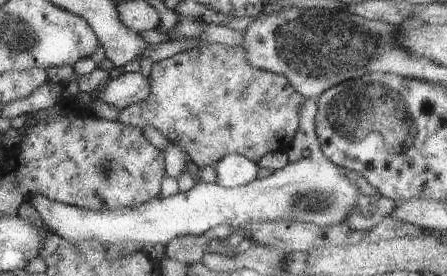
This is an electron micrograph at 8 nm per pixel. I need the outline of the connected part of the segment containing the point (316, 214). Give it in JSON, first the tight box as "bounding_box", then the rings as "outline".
{"bounding_box":[27,142,360,246],"outline":[[[317,142],[311,146],[309,156],[299,158],[295,162],[288,162],[281,170],[273,171],[267,178],[255,178],[252,182],[237,187],[224,188],[215,182],[209,184],[196,183],[186,192],[178,192],[169,197],[154,197],[135,207],[91,211],[82,207],[73,207],[56,201],[48,200],[38,193],[31,193],[27,203],[35,210],[37,216],[43,220],[47,229],[60,238],[71,243],[86,239],[96,239],[105,246],[123,244],[130,241],[137,243],[156,243],[166,245],[172,239],[181,235],[202,235],[203,232],[219,224],[229,224],[233,229],[239,229],[247,223],[260,221],[292,221],[308,223],[325,228],[344,222],[346,215],[358,209],[356,201],[360,196],[357,186],[345,174],[346,170],[332,164],[317,148]]]}

